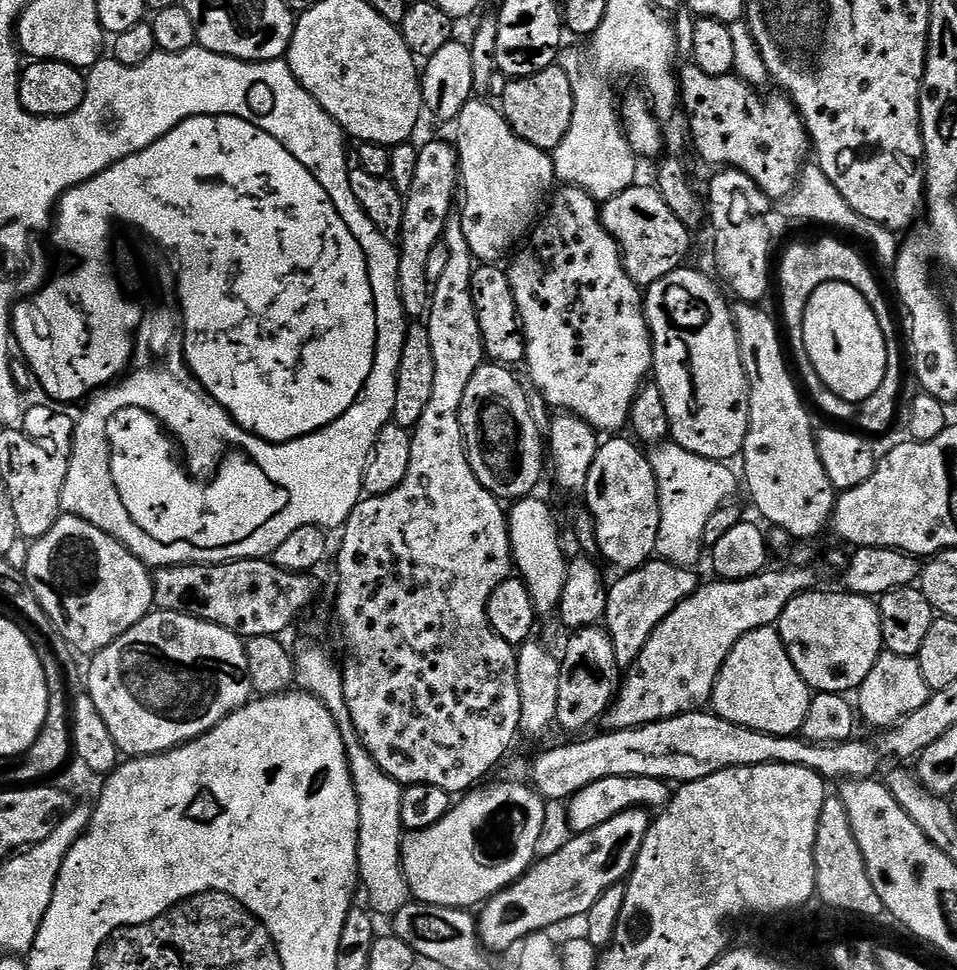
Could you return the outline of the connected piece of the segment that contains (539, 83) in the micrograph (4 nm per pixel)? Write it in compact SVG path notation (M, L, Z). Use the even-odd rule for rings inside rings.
M553 66L535 72L533 76L509 79L502 97L502 111L518 138L530 142L530 146L538 146L542 151L551 153L566 136L570 118L574 114L570 78L558 66Z

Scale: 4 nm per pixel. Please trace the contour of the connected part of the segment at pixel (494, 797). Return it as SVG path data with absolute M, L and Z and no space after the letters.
M504 780L501 784L490 785L489 788L477 787L469 791L461 799L465 800L453 806L434 826L421 832L408 832L403 837L400 864L404 868L413 901L472 910L483 905L496 893L503 892L532 867L538 856L536 847L540 844L540 835L544 832L544 819L548 812L544 809L544 797L535 788L524 784Z

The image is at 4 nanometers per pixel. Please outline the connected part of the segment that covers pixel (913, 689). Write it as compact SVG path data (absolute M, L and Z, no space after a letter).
M884 650L874 662L870 674L866 674L860 684L854 696L854 704L863 723L865 720L872 728L888 730L914 714L914 710L926 706L929 695L930 689L926 686L926 678L922 678L919 659Z

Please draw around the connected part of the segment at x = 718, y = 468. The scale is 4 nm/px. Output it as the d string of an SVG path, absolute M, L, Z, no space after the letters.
M661 442L647 453L658 486L660 525L656 556L683 568L692 568L705 547L704 531L710 514L729 503L736 492L736 476L723 460L702 458L675 442Z

